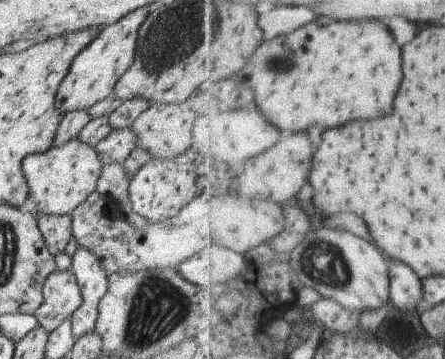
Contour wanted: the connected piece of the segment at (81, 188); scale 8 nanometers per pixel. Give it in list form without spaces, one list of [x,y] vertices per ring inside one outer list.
[[[70,139],[60,147],[50,147],[40,155],[28,155],[22,161],[22,175],[28,183],[27,197],[34,201],[37,215],[66,215],[95,191],[101,171],[95,149],[78,139]]]

